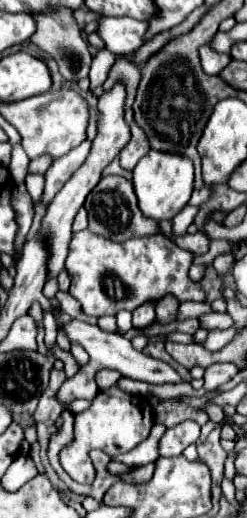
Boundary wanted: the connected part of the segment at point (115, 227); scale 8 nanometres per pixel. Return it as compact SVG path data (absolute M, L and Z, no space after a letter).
M106 175L100 179L100 183L90 191L90 195L86 197L84 203L86 211L88 211L88 229L96 235L108 237L112 241L128 241L132 237L150 237L160 233L160 225L154 219L148 219L142 215L138 201L136 201L136 193L134 193L134 185L132 181L128 181L126 177L120 175Z

